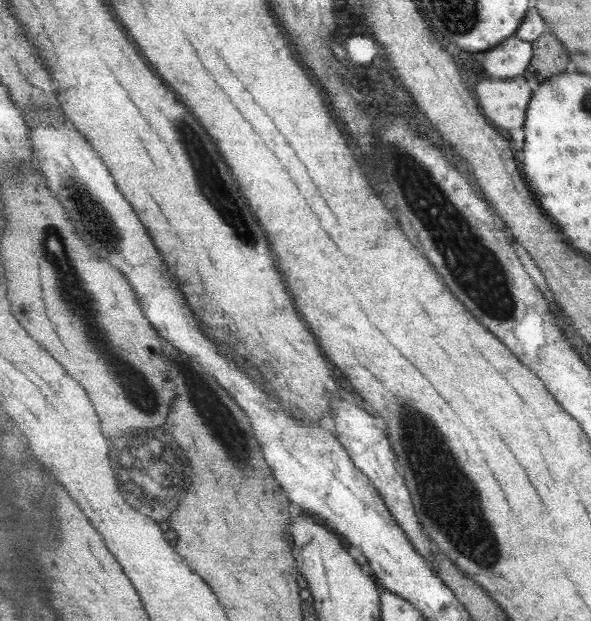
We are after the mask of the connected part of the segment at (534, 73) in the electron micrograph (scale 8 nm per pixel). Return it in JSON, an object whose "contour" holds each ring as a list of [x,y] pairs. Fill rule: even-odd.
{"contour":[[[550,31],[544,32],[532,44],[535,50],[533,62],[524,75],[532,85],[539,86],[568,71],[566,68],[570,64],[570,56],[554,34],[550,34]]]}

